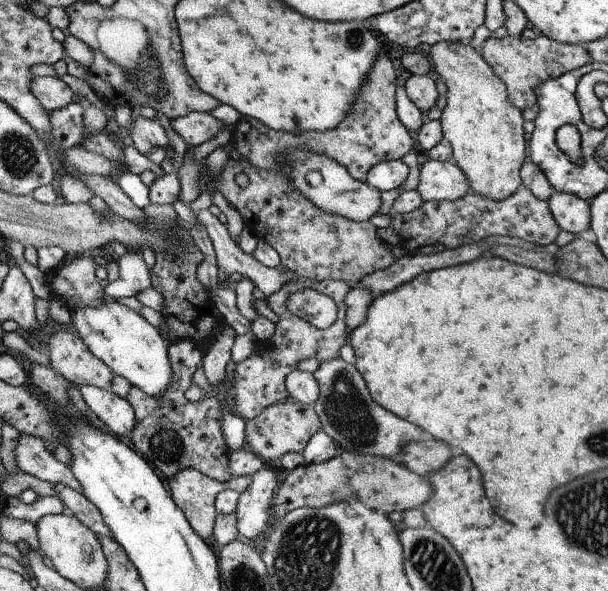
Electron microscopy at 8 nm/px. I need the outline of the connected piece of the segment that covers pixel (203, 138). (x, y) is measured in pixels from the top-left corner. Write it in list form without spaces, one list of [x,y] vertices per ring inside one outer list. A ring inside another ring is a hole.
[[[193,112],[171,120],[173,129],[185,140],[189,148],[195,148],[212,140],[226,124],[207,112]]]

